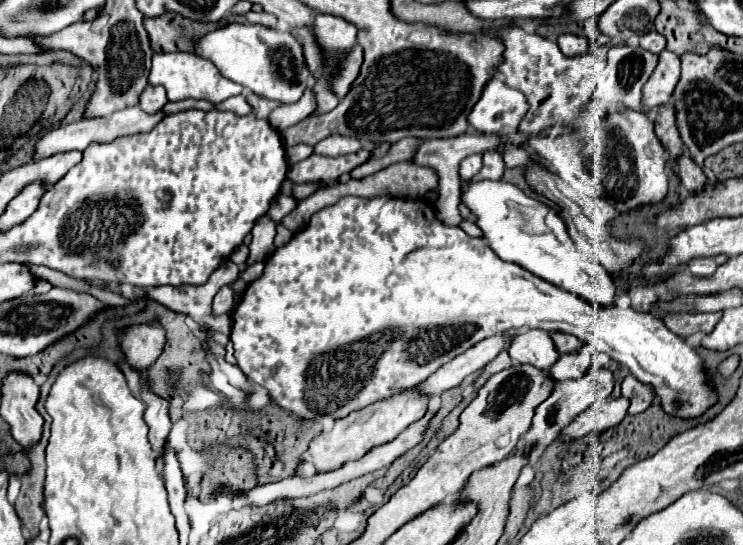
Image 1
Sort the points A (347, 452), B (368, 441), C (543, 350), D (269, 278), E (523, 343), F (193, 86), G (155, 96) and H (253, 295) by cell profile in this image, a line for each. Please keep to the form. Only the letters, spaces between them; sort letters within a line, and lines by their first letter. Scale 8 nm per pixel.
A B
C E
D H
F
G

